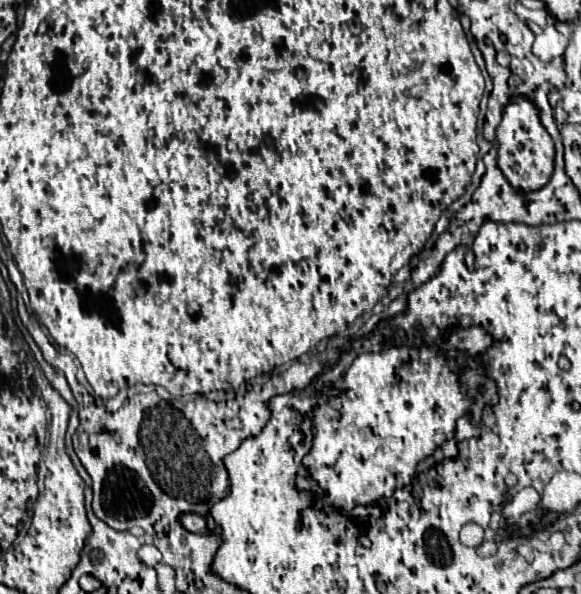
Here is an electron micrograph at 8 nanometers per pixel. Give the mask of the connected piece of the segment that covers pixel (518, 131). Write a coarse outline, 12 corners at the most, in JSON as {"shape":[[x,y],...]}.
{"shape":[[526,97],[504,109],[498,167],[535,191],[554,171],[554,143]]}

